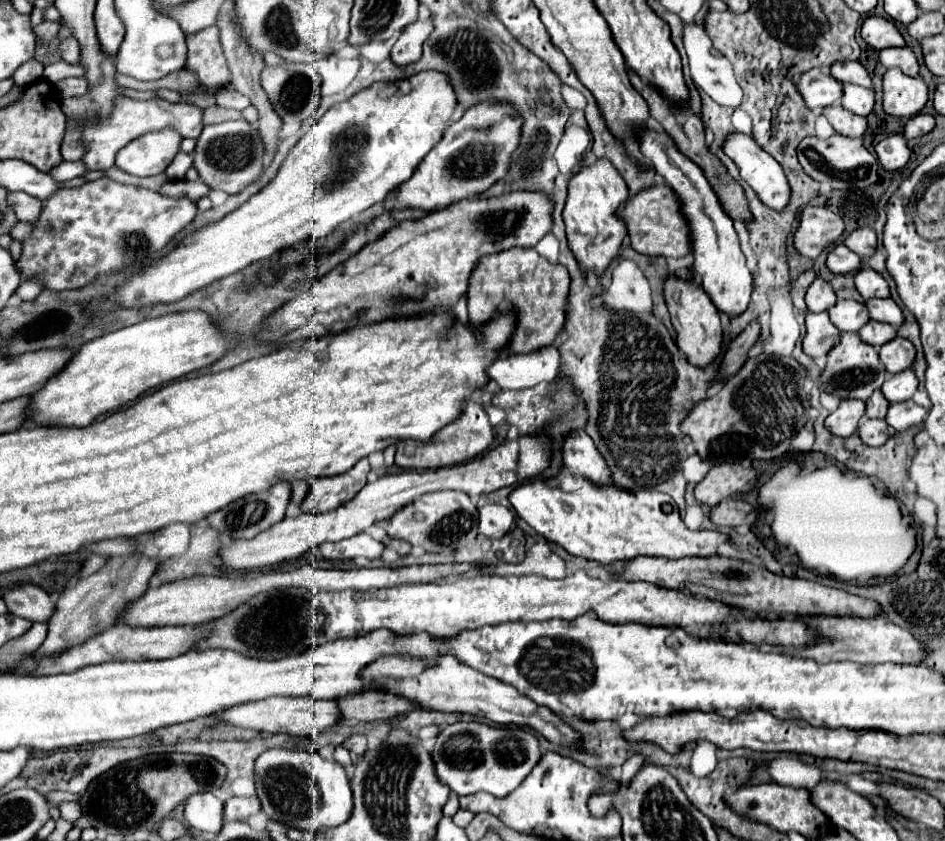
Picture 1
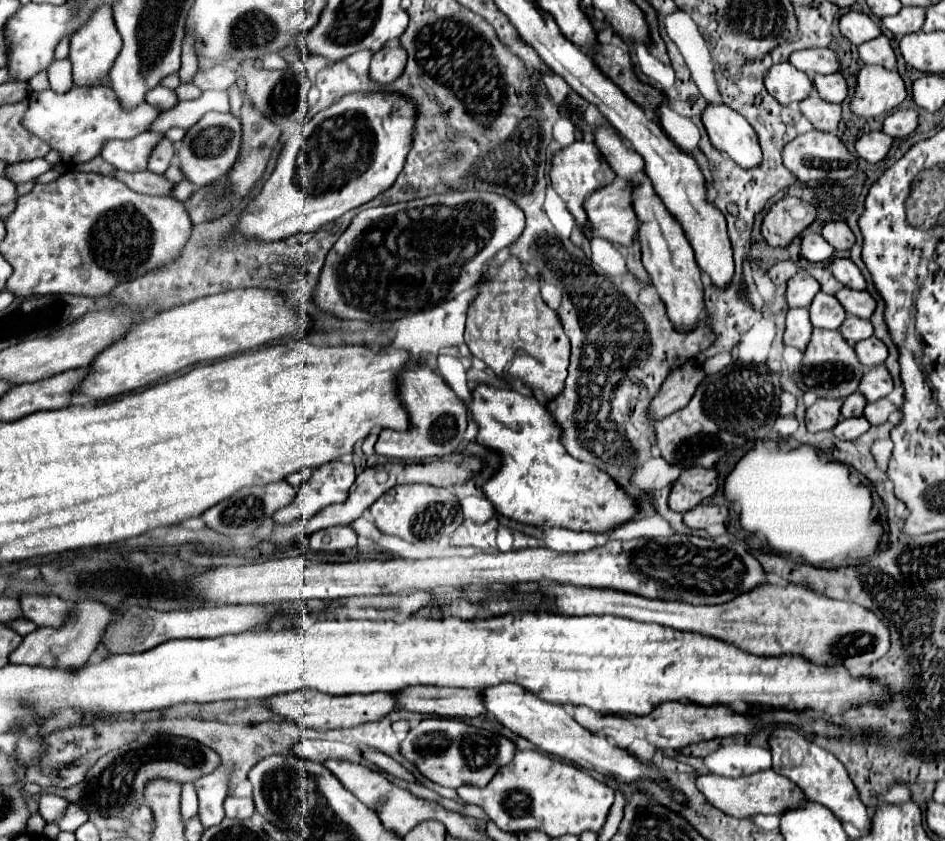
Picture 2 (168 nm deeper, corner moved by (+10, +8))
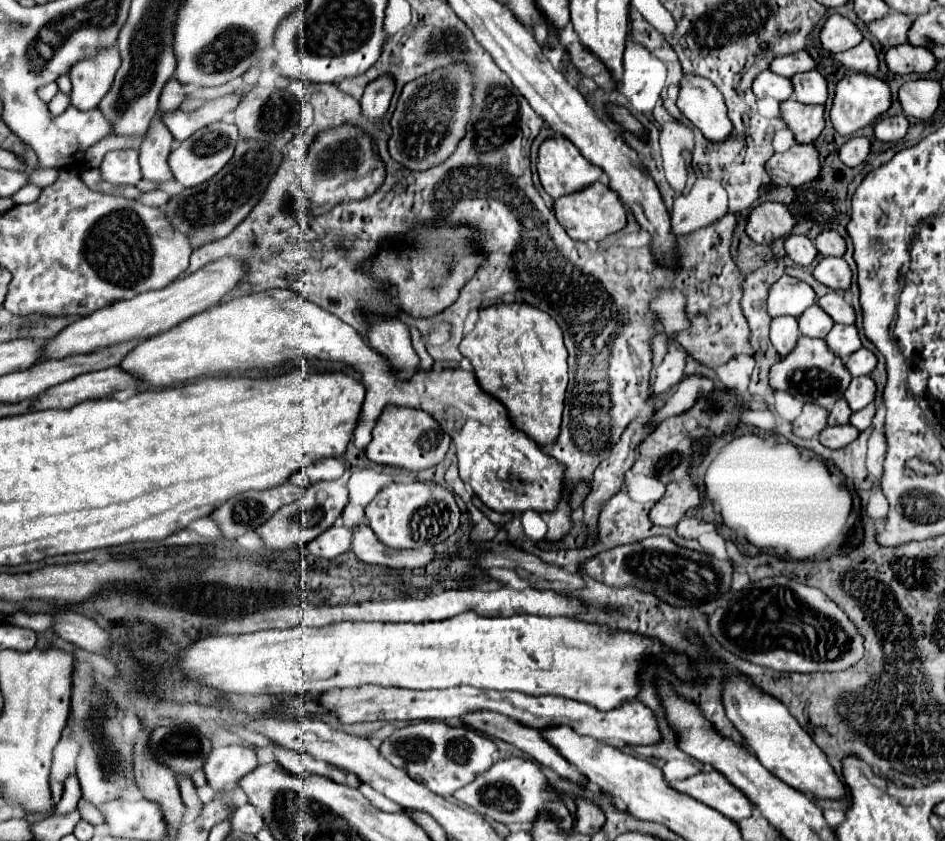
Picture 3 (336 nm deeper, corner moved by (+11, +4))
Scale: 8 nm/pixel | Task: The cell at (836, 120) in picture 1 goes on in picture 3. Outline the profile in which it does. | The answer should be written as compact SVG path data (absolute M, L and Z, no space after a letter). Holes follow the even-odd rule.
M788 99L780 103L780 117L786 123L786 127L794 133L796 143L810 145L824 129L824 105L802 105L796 99Z

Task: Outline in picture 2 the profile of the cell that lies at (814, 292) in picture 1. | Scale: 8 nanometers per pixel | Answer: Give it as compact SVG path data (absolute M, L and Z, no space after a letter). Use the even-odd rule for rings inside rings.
M799 269L787 281L787 303L789 307L809 307L813 297L819 293L819 283L807 271Z

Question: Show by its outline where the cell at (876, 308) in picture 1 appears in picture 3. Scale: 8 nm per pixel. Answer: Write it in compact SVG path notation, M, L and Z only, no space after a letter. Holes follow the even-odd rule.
M828 293L824 297L818 297L818 305L832 317L834 323L852 325L854 323L854 309L844 301L840 293Z

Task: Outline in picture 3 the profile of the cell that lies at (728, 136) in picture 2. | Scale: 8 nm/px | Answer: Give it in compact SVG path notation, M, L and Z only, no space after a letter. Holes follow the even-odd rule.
M684 73L676 105L710 141L722 141L730 135L732 123L724 99L712 81Z

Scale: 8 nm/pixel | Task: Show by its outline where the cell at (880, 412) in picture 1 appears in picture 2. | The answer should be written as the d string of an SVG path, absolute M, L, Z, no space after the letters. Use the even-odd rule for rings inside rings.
M855 391L853 395L849 395L849 397L845 399L845 403L843 403L843 407L841 407L841 415L847 417L847 419L849 419L849 417L861 417L865 405L867 405L867 399L865 399L859 391Z

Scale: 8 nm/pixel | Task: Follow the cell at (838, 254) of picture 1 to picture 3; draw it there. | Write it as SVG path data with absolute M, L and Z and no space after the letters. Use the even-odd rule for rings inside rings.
M790 235L784 241L784 251L796 265L812 265L818 253L814 243L804 235Z

